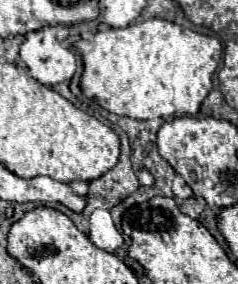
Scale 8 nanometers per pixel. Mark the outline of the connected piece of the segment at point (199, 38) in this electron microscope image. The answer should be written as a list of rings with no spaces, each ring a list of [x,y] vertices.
[[[146,19],[124,29],[104,29],[90,39],[74,43],[82,55],[84,71],[80,75],[82,93],[110,113],[132,119],[170,119],[174,115],[196,115],[200,103],[212,89],[212,73],[222,57],[222,43],[216,37],[184,29],[166,19]]]

